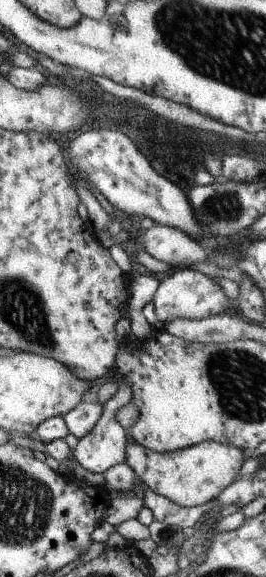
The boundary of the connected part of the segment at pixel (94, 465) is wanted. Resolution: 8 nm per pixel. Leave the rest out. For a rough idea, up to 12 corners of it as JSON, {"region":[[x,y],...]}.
{"region":[[125,383],[101,405],[92,430],[72,449],[75,462],[103,473],[125,462],[126,430],[115,414],[129,402]]}

